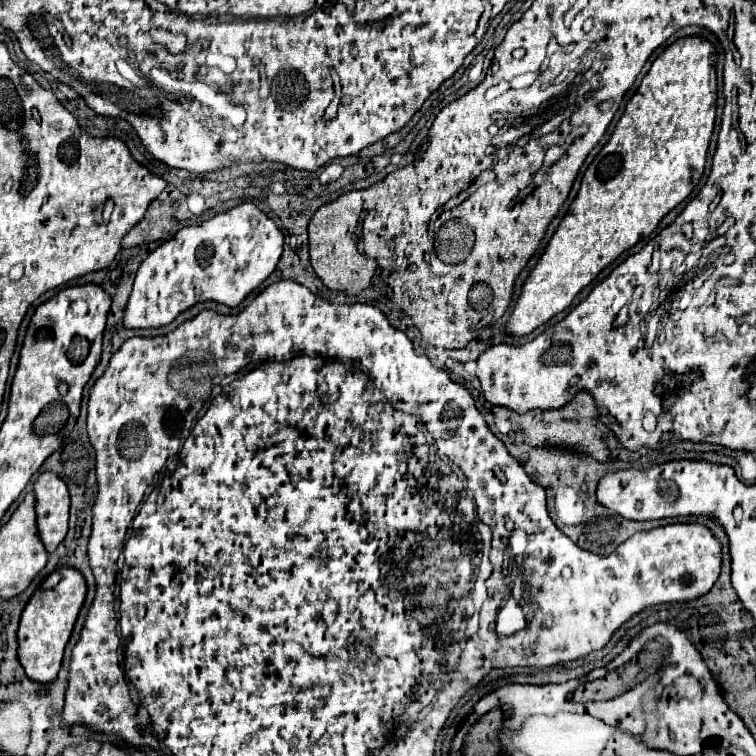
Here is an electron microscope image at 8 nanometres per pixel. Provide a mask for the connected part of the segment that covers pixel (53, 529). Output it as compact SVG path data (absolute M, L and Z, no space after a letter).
M44 472L34 482L34 496L38 534L46 552L52 554L68 532L68 488L56 474Z

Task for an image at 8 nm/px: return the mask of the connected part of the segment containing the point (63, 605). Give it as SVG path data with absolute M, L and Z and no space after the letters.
M62 568L58 574L60 582L52 590L36 590L34 596L28 600L18 628L18 660L28 678L38 684L48 684L56 680L64 648L70 640L74 622L86 596L86 582L78 570Z

